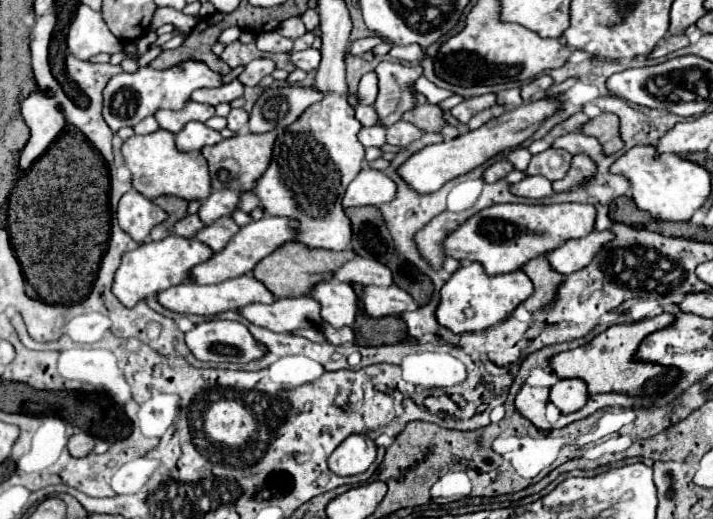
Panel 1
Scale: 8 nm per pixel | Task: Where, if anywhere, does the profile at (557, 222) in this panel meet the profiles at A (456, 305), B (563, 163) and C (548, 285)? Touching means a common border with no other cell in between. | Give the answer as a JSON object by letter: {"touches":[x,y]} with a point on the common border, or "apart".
{"A":{"touches":[487,272]},"B":"apart","C":{"touches":[533,258]}}

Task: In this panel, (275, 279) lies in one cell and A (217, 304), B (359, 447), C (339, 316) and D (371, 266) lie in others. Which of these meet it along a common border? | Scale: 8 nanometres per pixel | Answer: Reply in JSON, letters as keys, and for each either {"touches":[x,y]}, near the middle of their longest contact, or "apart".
{"A":{"touches":[264,285]},"B":"apart","C":{"touches":[318,284]},"D":{"touches":[342,265]}}

